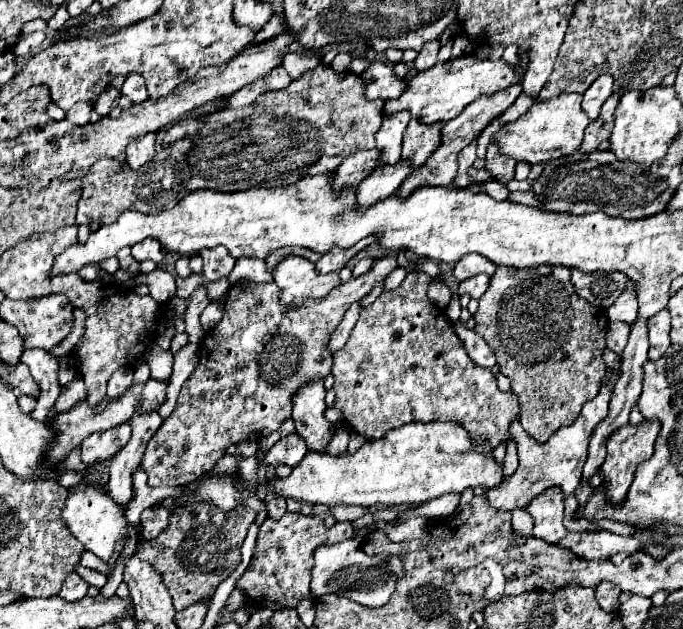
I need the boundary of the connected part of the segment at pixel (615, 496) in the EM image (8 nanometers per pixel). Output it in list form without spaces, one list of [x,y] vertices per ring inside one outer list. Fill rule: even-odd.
[[[655,421],[643,425],[625,425],[607,439],[607,459],[601,465],[601,475],[605,479],[605,497],[609,503],[623,505],[623,499],[627,495],[627,489],[631,487],[637,465],[653,455],[653,443],[657,435],[659,435],[659,423]]]

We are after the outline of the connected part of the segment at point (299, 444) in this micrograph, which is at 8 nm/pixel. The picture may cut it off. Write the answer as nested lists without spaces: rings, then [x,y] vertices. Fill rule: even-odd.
[[[291,435],[287,439],[281,439],[277,441],[263,457],[261,457],[261,463],[271,463],[273,467],[279,465],[279,463],[287,463],[287,465],[295,465],[299,463],[299,459],[303,459],[307,453],[307,447],[303,443],[303,439],[299,435]]]

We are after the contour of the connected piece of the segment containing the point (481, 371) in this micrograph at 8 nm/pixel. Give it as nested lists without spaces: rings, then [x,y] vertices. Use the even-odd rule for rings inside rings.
[[[411,271],[403,283],[393,291],[383,291],[375,303],[361,309],[345,347],[333,353],[333,377],[335,377],[335,407],[343,411],[347,425],[367,439],[379,439],[387,431],[413,421],[457,421],[477,441],[487,439],[491,449],[501,439],[509,439],[507,429],[511,419],[517,417],[517,397],[513,391],[499,391],[491,369],[485,369],[469,359],[461,339],[457,337],[453,323],[445,311],[427,299],[429,275]]]

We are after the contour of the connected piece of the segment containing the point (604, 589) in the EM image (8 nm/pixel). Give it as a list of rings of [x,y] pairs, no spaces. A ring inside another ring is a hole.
[[[603,583],[603,585],[599,585],[599,587],[595,589],[595,597],[597,597],[599,605],[601,605],[605,611],[617,611],[617,607],[619,607],[619,601],[617,601],[619,593],[621,593],[621,591],[619,591],[617,587],[607,585],[607,583]]]

